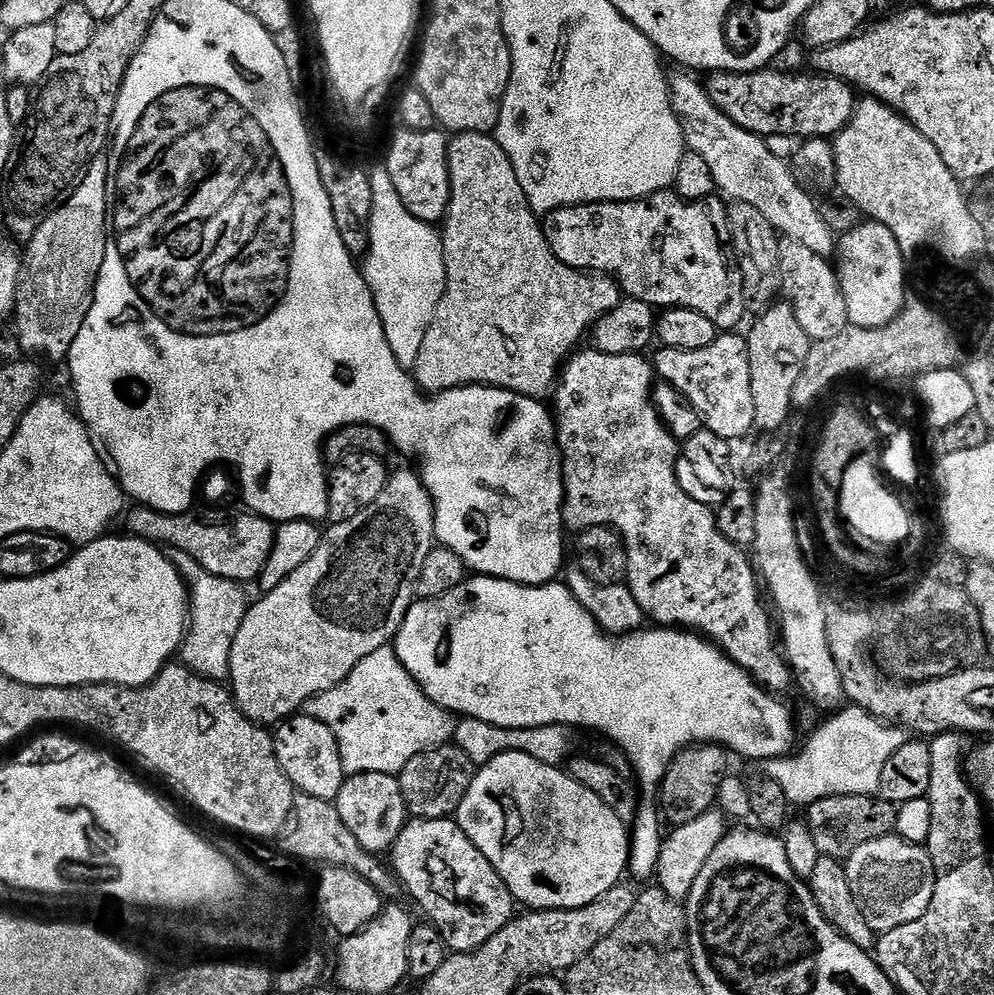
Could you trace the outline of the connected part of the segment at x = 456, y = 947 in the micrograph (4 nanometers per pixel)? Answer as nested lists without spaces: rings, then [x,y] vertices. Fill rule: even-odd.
[[[409,819],[391,848],[390,857],[391,867],[401,885],[420,903],[421,910],[429,916],[427,919],[430,924],[440,932],[441,938],[453,953],[478,950],[514,918],[511,890],[498,870],[494,870],[494,866],[490,866],[487,858],[480,853],[478,846],[474,846],[474,842],[466,838],[455,819]]]

